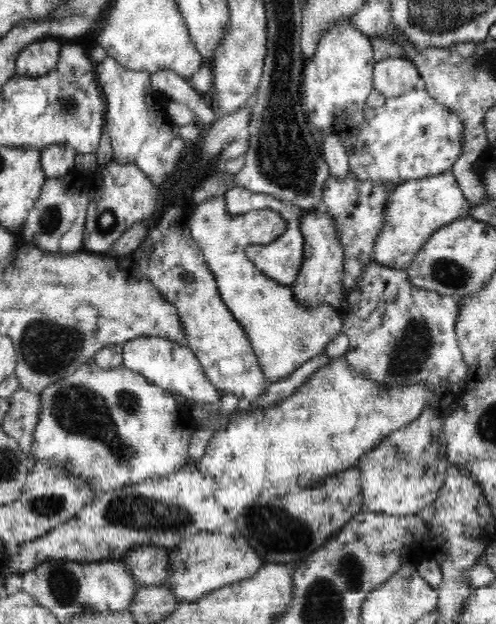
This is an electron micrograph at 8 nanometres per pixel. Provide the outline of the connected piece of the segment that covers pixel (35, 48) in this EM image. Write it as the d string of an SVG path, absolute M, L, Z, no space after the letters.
M42 38L24 46L16 57L17 74L24 77L45 76L56 68L58 54L64 40L58 38Z

